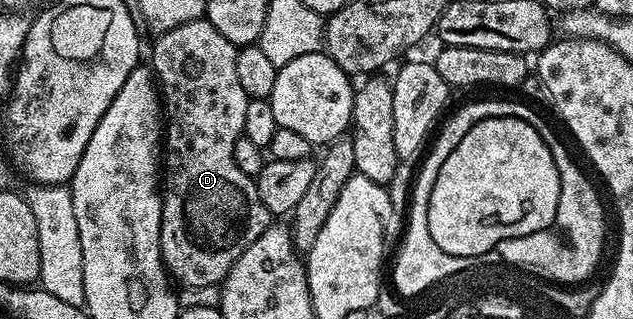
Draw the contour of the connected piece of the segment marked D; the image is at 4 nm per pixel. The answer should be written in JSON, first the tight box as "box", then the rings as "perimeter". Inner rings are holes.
{"box":[150,19,270,287],"perimeter":[[[207,19],[182,23],[182,27],[174,27],[170,31],[159,34],[157,41],[152,45],[152,61],[150,68],[158,78],[158,88],[162,94],[162,109],[166,114],[166,140],[162,145],[162,223],[160,224],[160,257],[164,261],[164,268],[173,282],[184,287],[210,287],[220,285],[230,267],[240,258],[242,251],[248,247],[260,235],[265,233],[270,224],[270,214],[262,195],[258,191],[255,180],[238,167],[234,159],[234,147],[238,139],[244,136],[244,124],[248,114],[249,98],[246,91],[242,91],[242,83],[238,83],[238,63],[236,62],[237,46],[227,41],[224,35],[211,25]]]}

